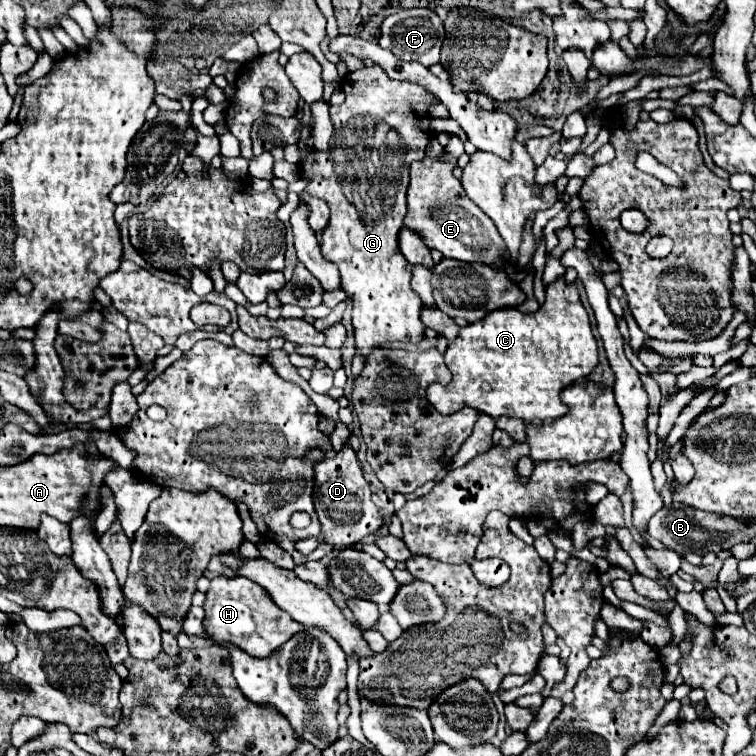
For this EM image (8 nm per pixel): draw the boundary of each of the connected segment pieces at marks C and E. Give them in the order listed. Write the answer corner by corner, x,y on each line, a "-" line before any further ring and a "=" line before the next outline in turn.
559,277
555,283
547,285
547,299
545,299
545,303
539,307
537,313
525,315
525,313
521,313
521,311
517,311
517,309
497,309
497,311
493,311
491,315
487,315
487,319
483,319
483,321
479,321
479,323
473,323
473,325
467,325
465,329
461,329
461,335
459,335
455,341
451,341
449,347
447,347
447,351
445,351
445,363
447,363
449,371
453,373
451,385
445,387
445,385
433,383
433,385
427,389
427,401
429,401
441,415
451,415
451,413
455,413
455,411
459,411
459,409
463,409
463,407
473,407
473,409
477,409
479,413
485,413
485,415
495,417
495,419
497,419
497,417
519,417
519,419
523,419
523,421
533,421
533,419
541,419
541,421
543,421
543,419
557,419
557,417
563,417
563,415
567,413
567,405
561,401
559,393
561,393
567,385
575,383
577,379
587,377
587,375
597,367
597,341
595,341
595,337
593,337
593,331
591,331
589,315
587,315
585,307
583,307
581,301
579,301
577,287
571,285
571,283
567,283
563,277
=
451,134
451,139
445,146
445,155
439,159
431,159
425,157
423,161
411,163
411,183
407,189
407,217
405,217
405,227
409,231
415,231
423,243
429,249
437,249
443,253
443,257
449,259
459,259
459,261
479,261
479,263
495,263
499,261
503,255
507,255
505,243
501,239
501,235
497,233
495,225
487,219
487,221
479,221
479,209
477,205
473,205
471,201
467,201
467,195
461,193
461,183
459,179
453,177
451,167
453,169
453,158
458,158
465,153
464,143
457,136

